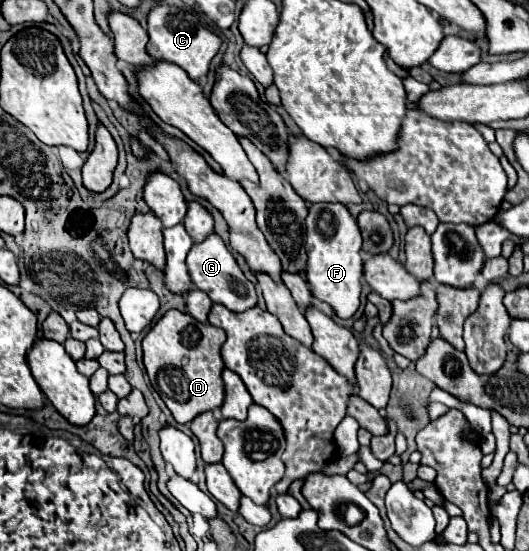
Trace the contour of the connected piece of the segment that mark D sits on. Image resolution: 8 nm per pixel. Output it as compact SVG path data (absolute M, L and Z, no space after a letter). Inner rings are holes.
M167 311L145 335L143 363L149 381L179 425L191 423L197 415L221 407L225 397L221 371L225 369L225 365L219 351L223 343L225 331L209 323L199 323L197 319L181 311ZM183 357L189 359L187 365L181 365Z

